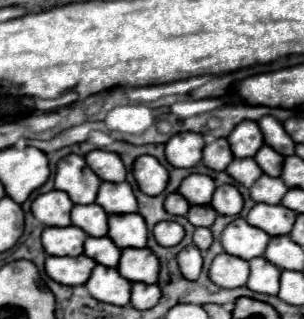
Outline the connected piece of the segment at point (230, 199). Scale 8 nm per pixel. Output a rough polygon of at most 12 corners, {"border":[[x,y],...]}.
{"border":[[220,185],[210,203],[220,215],[238,215],[242,195]]}

